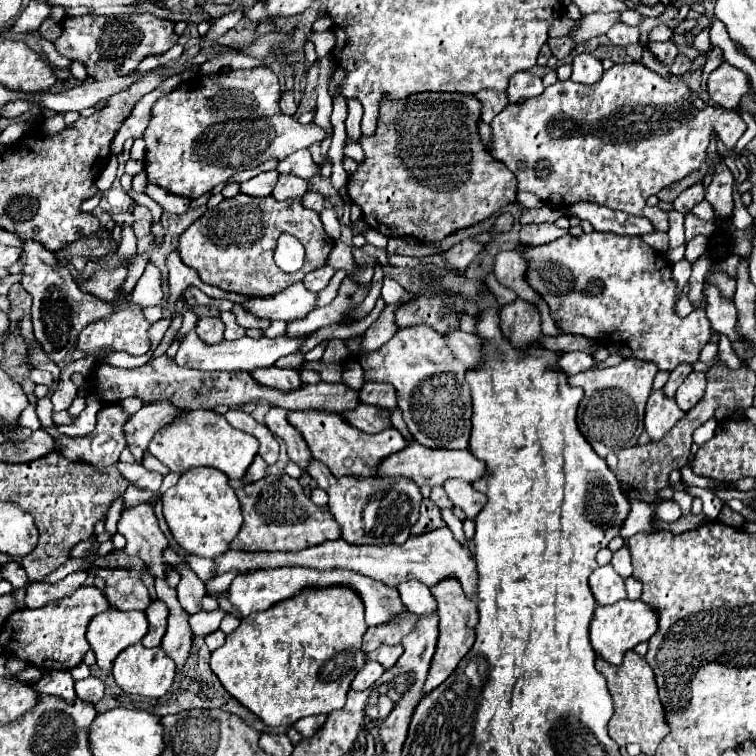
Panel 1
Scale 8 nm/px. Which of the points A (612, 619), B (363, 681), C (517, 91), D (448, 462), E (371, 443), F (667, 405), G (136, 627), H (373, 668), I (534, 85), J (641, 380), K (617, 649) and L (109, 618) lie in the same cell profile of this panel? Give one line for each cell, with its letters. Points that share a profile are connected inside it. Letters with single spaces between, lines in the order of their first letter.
A K
B H
C I
D
E
F
G L
J

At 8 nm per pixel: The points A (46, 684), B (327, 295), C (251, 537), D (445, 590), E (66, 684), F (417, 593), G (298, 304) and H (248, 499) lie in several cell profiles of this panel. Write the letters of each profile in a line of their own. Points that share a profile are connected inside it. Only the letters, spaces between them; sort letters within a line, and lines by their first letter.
A E
B
C H
D
F
G

